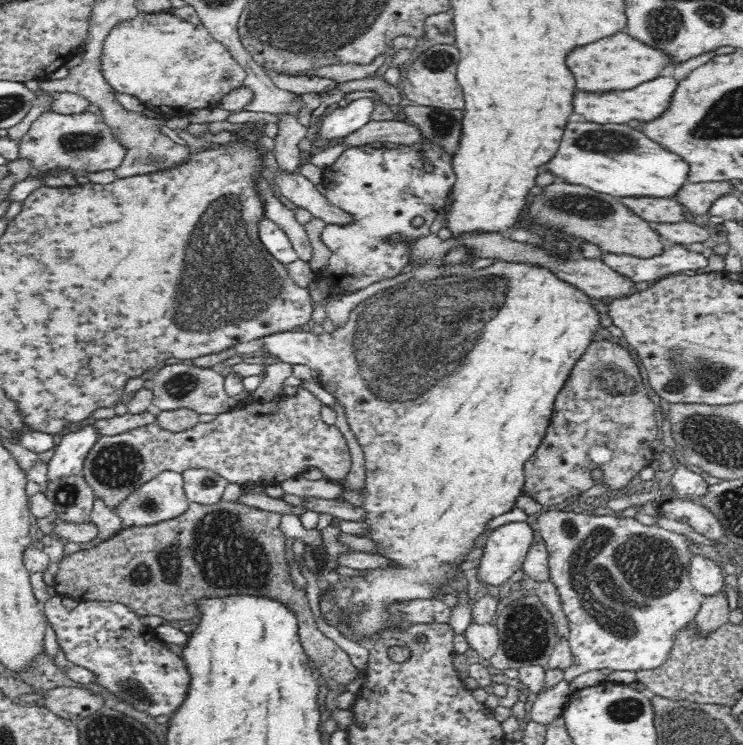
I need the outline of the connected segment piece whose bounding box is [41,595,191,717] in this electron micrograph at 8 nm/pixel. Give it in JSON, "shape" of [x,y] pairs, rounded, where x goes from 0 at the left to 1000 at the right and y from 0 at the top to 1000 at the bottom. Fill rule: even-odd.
{"shape":[[[81,799],[67,801],[55,812],[63,835],[75,850],[81,871],[89,879],[94,891],[118,898],[128,907],[132,921],[143,923],[175,948],[197,956],[202,961],[230,960],[249,941],[256,918],[249,889],[226,872],[223,864],[209,854],[207,844],[188,834],[188,827],[174,813],[153,807],[106,807],[105,813],[90,819]]]}

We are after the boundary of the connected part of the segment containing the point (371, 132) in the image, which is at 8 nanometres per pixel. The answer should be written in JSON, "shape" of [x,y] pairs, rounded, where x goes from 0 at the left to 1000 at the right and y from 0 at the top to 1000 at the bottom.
{"shape":[[[517,161],[498,162],[482,174],[450,188],[454,193],[466,193],[470,199],[497,195],[501,191],[530,191],[537,195],[557,193],[567,188],[561,169],[545,162]]]}

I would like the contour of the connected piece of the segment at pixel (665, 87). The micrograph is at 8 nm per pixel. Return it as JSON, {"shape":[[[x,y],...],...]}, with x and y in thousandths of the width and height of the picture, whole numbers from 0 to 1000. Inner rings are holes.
{"shape":[[[880,105],[875,110],[867,110],[851,121],[825,121],[816,126],[794,126],[794,123],[775,123],[773,126],[773,150],[786,156],[791,164],[805,166],[836,168],[848,161],[861,161],[864,165],[884,160],[899,145],[911,117],[907,105]]]}

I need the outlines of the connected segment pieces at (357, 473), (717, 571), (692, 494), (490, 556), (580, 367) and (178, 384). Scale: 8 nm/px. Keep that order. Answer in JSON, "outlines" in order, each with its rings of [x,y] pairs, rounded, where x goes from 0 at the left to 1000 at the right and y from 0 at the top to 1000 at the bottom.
{"outlines":[[[[448,542],[443,545],[454,556],[452,569],[450,569],[456,577],[458,581],[463,585],[463,589],[467,593],[471,608],[471,631],[468,636],[460,643],[459,650],[462,656],[474,656],[485,658],[491,652],[491,616],[490,608],[487,607],[487,600],[482,596],[482,589],[476,585],[471,572],[466,562],[466,553],[459,542]]],[[[943,745],[931,746],[927,760],[927,776],[931,787],[950,800],[961,800],[972,795],[974,766],[964,753]]],[[[914,626],[904,638],[903,648],[907,651],[904,663],[886,666],[878,675],[891,677],[899,670],[941,671],[952,660],[953,650],[942,639],[941,634],[927,627]]],[[[689,701],[665,709],[654,725],[650,737],[650,745],[643,752],[642,777],[649,784],[662,784],[662,787],[673,787],[681,781],[692,770],[692,768],[703,766],[709,741],[716,733],[717,711],[705,701]]],[[[817,455],[797,458],[771,494],[746,540],[740,574],[735,577],[729,596],[708,620],[704,631],[707,647],[703,663],[713,664],[732,681],[756,677],[797,655],[802,650],[797,642],[799,631],[812,634],[810,650],[816,654],[832,656],[843,652],[864,628],[875,626],[882,611],[875,597],[890,584],[883,570],[883,548],[875,523],[867,522],[860,494],[848,478],[848,470]]],[[[238,487],[233,490],[217,490],[209,498],[205,507],[206,550],[226,552],[242,548],[256,549],[266,557],[295,557],[320,546],[323,541],[307,532],[301,523],[303,509],[292,494],[275,494],[261,490]]]]}

